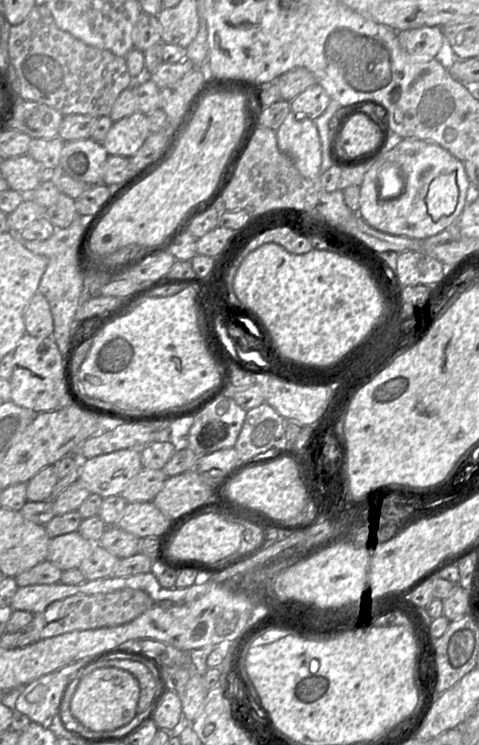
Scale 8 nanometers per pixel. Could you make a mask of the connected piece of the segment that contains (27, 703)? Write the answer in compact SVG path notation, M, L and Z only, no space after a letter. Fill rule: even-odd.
M81 663L69 664L26 685L15 702L15 710L49 729L54 716L59 715L63 691Z

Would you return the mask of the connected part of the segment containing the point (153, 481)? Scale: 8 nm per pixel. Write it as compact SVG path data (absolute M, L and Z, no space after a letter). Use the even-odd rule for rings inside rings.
M143 468L126 486L121 496L127 503L152 502L168 478L162 469Z

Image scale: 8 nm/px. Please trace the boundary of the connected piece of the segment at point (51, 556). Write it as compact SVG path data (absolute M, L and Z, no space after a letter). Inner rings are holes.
M79 531L51 538L47 561L62 571L79 568L94 550L95 543L83 537Z

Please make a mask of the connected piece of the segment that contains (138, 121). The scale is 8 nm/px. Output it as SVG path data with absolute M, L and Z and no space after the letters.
M135 111L115 121L101 143L109 155L130 158L150 134L147 116Z

